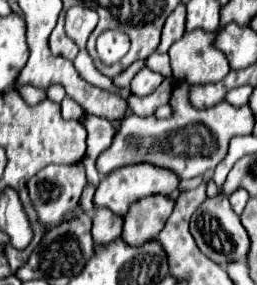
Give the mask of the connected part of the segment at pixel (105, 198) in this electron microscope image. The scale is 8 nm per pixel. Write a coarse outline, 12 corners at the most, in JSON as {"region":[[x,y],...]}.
{"region":[[149,162],[101,178],[95,206],[123,216],[131,202],[171,194],[179,178]]}

